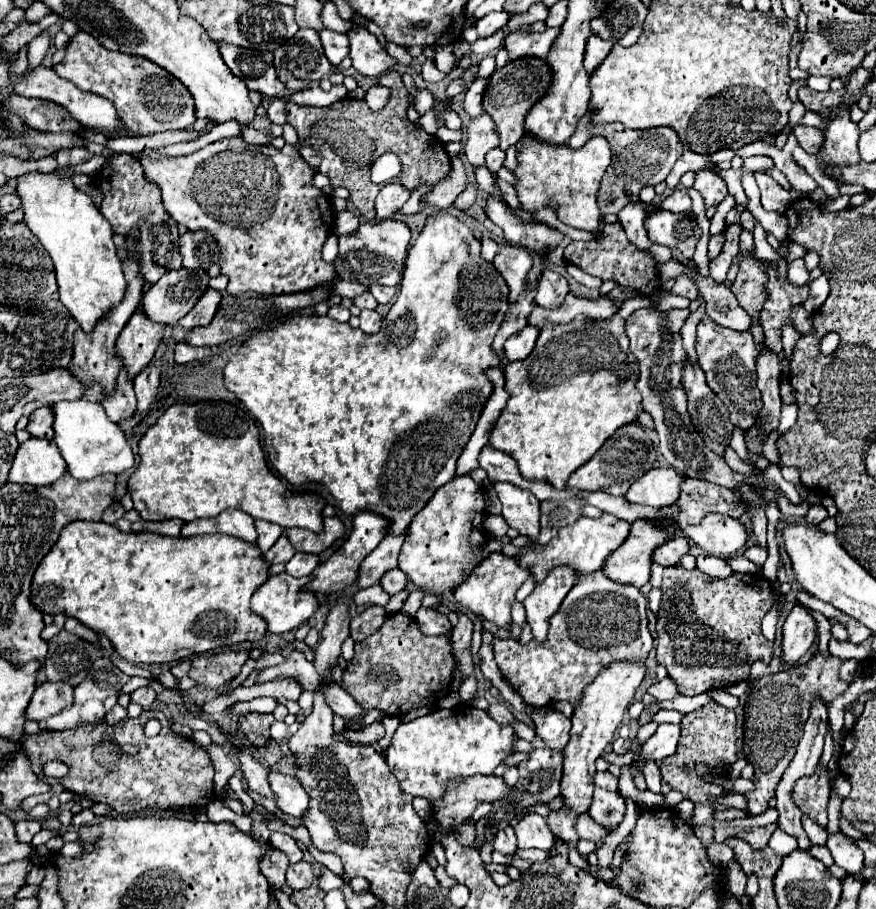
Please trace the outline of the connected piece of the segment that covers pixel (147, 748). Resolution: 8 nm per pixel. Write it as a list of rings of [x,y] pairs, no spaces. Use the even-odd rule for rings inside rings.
[[[144,710],[138,718],[126,718],[114,726],[100,720],[96,724],[80,726],[74,730],[42,730],[40,734],[24,734],[24,738],[20,738],[20,744],[32,764],[32,772],[38,778],[42,780],[46,778],[42,772],[42,766],[46,762],[60,760],[70,768],[70,772],[58,780],[66,790],[90,798],[92,802],[108,804],[118,814],[134,814],[142,810],[166,810],[170,804],[180,804],[184,808],[204,808],[216,798],[212,782],[214,766],[208,752],[202,746],[198,746],[192,738],[184,738],[172,732],[168,718],[158,710]],[[152,718],[160,720],[162,730],[158,736],[146,738],[144,726]]]

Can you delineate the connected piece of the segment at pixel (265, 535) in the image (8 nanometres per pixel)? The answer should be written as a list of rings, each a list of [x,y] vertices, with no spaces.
[[[256,520],[256,530],[258,530],[258,546],[260,546],[262,552],[268,552],[268,548],[282,534],[282,528],[278,524],[270,524],[270,522],[264,522],[264,520]]]

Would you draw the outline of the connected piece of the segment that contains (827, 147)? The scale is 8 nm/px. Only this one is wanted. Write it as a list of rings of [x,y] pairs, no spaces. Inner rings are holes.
[[[838,112],[834,120],[830,120],[830,128],[824,132],[824,144],[818,152],[818,158],[828,164],[848,166],[858,164],[858,126],[850,120],[848,112]]]

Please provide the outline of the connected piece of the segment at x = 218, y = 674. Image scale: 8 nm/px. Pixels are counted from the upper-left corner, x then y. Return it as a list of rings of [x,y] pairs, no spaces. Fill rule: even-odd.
[[[228,648],[198,654],[192,660],[192,668],[188,676],[202,686],[222,688],[226,682],[232,680],[232,674],[240,672],[246,658],[248,658],[248,652],[234,652]]]

